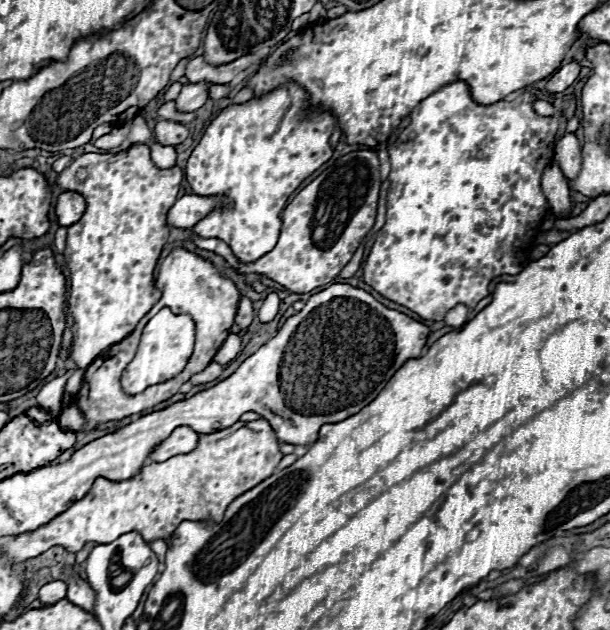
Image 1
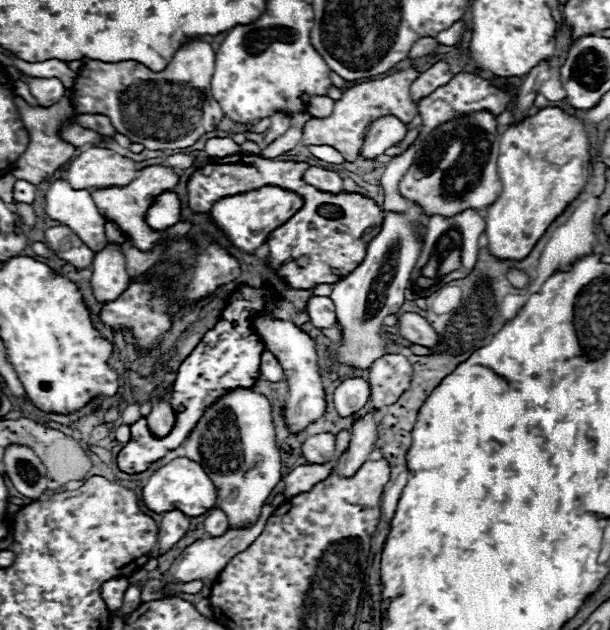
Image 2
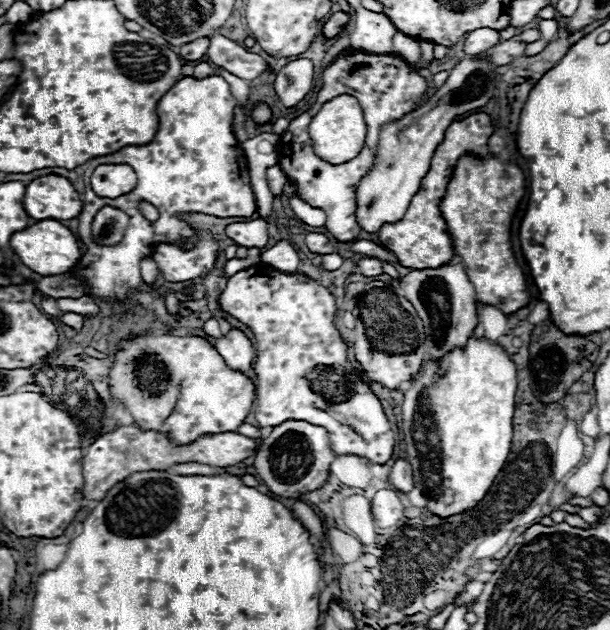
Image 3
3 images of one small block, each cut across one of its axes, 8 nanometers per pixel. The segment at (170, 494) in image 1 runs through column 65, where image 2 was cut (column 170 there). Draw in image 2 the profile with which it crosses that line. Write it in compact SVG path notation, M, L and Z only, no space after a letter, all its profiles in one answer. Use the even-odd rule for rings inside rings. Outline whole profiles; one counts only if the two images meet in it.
M180 510L166 512L160 522L158 530L158 550L170 550L190 528L190 518L184 516Z

